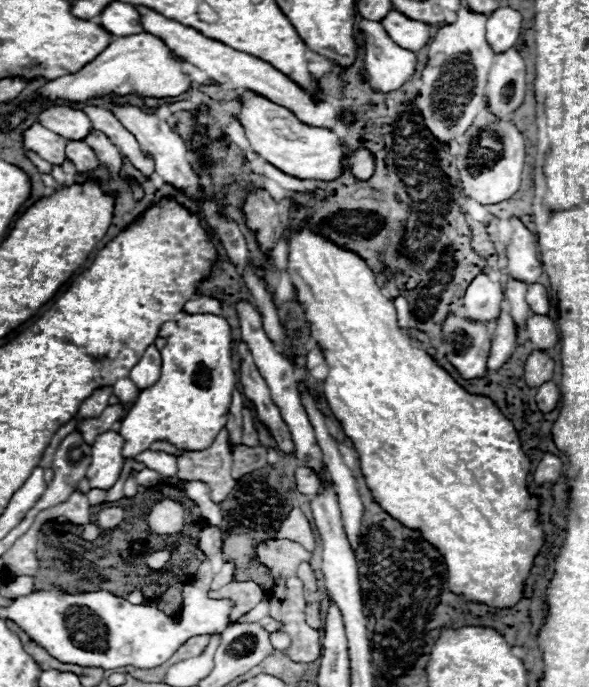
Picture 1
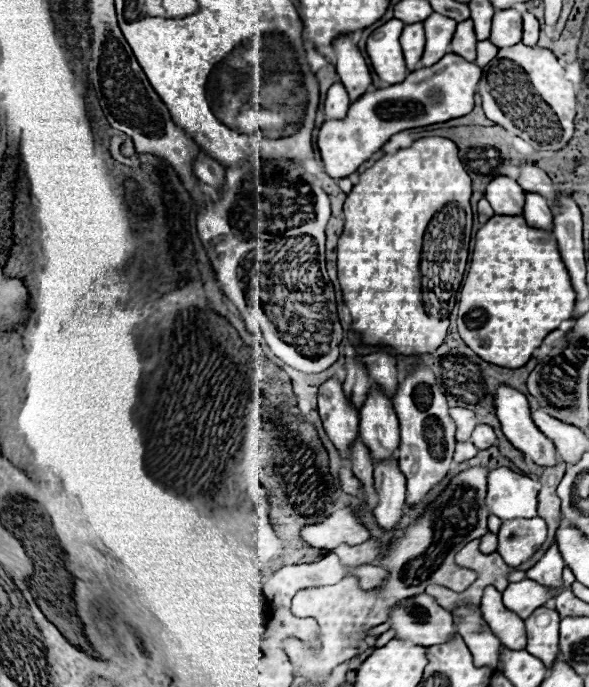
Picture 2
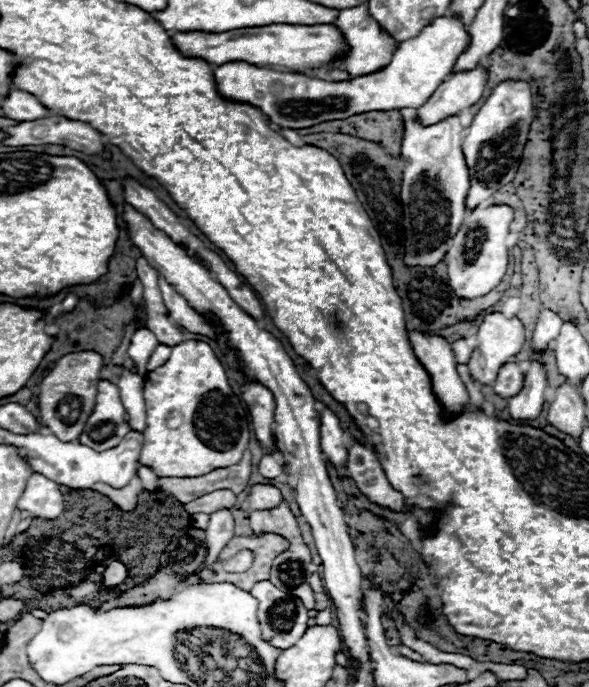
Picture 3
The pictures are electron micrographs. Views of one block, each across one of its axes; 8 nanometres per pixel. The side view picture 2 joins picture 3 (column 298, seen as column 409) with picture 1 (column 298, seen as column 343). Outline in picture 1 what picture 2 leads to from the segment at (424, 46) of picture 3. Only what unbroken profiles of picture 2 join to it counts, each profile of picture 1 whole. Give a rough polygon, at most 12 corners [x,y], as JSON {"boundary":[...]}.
{"boundary":[[242,94],[250,148],[300,180],[370,180],[376,158]]}

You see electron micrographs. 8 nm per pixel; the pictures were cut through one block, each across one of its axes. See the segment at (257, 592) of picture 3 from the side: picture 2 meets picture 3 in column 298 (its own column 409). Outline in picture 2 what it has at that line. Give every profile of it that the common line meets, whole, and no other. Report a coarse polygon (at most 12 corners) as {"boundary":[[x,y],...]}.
{"boundary":[[428,594],[388,618],[396,638],[424,646],[456,634],[452,614]]}

